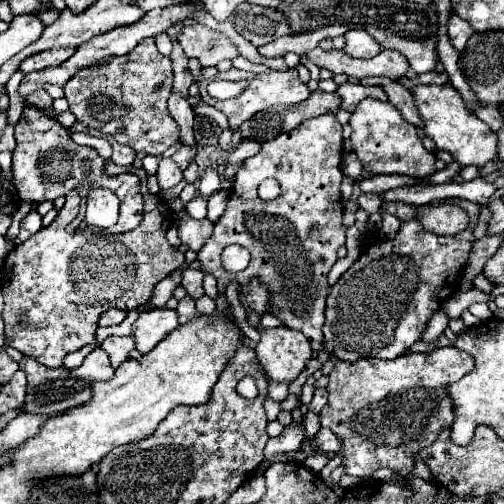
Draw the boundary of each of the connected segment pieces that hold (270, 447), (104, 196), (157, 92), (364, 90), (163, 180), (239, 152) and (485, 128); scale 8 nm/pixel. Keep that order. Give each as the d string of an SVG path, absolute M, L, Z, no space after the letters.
M291 423L285 427L285 431L275 437L275 439L269 439L267 441L267 447L265 447L265 459L271 459L273 455L277 453L287 453L287 451L295 451L299 449L299 443L305 439L305 427L303 423Z
M91 187L87 193L87 215L83 227L107 229L117 223L119 199L115 193L103 187Z
M147 39L135 47L135 61L119 57L81 69L69 83L65 83L63 91L69 101L69 111L75 113L77 121L83 125L99 129L135 151L161 155L179 139L179 127L167 109L171 83L173 71L169 57L163 57L157 51L155 41Z
M343 83L337 87L337 95L343 99L341 109L353 111L363 99L373 97L379 101L387 101L387 95L383 93L381 87L365 87L365 85L355 85L355 83Z
M163 157L159 161L159 169L157 169L157 183L161 189L171 189L175 187L179 181L183 179L183 171L167 157Z
M245 141L245 143L241 143L237 149L231 151L231 155L229 155L229 165L239 163L239 161L245 161L245 159L257 155L259 151L261 151L261 143L259 143L259 141Z
M419 85L413 91L413 97L425 123L425 135L429 135L439 149L449 151L461 167L483 167L485 163L497 159L497 133L493 133L487 123L477 119L467 109L457 89L453 89L451 85Z

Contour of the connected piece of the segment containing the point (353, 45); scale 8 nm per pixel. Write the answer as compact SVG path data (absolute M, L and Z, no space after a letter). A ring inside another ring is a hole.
M351 29L349 33L345 33L345 39L347 39L347 45L343 51L351 57L369 59L383 51L383 47L371 35L367 35L367 31L361 31L361 29Z

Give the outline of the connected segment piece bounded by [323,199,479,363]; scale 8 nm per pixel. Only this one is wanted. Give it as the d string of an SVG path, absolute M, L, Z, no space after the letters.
M451 199L445 203L463 207L469 215L469 227L463 235L443 237L425 231L417 219L417 207L397 203L395 213L401 213L401 231L397 239L367 245L361 257L331 287L325 309L323 349L335 359L355 363L365 357L395 359L403 355L413 343L421 341L431 315L457 291L461 269L471 251L479 205L465 199Z

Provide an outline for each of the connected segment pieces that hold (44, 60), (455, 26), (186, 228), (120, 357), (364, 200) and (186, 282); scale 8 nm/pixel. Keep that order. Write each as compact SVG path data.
M53 47L53 49L47 49L47 51L41 51L41 53L27 57L19 69L23 73L31 73L31 71L55 67L55 65L61 65L63 61L67 61L73 53L75 53L75 47Z
M451 15L451 19L449 19L449 37L451 37L451 43L457 51L461 51L465 47L467 39L471 35L473 35L471 25L465 19L461 19L459 15Z
M181 211L177 213L177 229L183 245L187 245L191 251L199 251L213 233L213 223L207 217L195 221L185 211Z
M107 337L101 343L101 349L109 355L111 367L115 369L129 357L129 351L133 349L133 337Z
M361 193L357 197L357 203L363 211L367 213L375 213L381 209L381 203L383 203L383 193Z
M185 269L181 285L183 285L183 289L187 291L187 295L191 299L203 297L205 295L203 293L203 271L199 271L199 269Z

